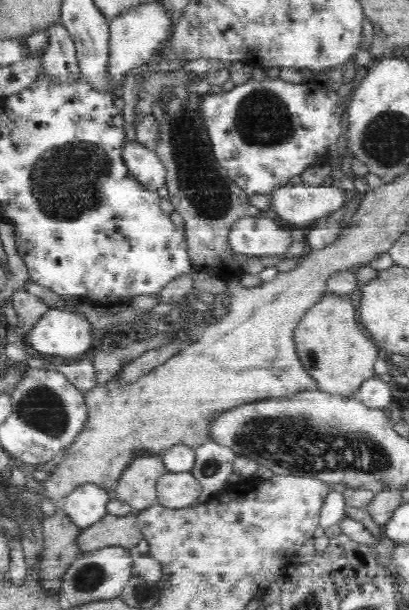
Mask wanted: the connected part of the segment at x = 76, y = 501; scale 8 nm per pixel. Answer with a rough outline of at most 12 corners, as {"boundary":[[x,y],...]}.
{"boundary":[[76,487],[62,502],[71,523],[88,528],[106,515],[108,489]]}

